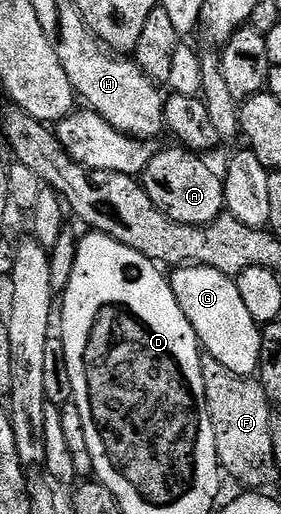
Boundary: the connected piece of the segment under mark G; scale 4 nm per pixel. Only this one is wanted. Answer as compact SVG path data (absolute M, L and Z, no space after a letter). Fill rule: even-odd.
M196 265L174 267L168 282L202 349L215 362L223 362L231 374L252 377L261 367L261 328L239 298L236 279L207 265Z

